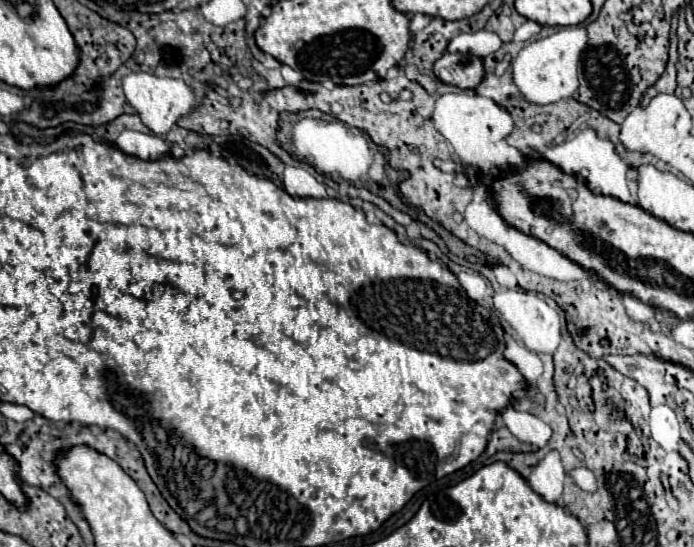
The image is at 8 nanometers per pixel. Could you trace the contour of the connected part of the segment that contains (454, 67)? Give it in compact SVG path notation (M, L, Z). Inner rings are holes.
M444 53L434 63L434 75L448 85L460 87L460 89L474 89L482 77L482 59L462 53Z

